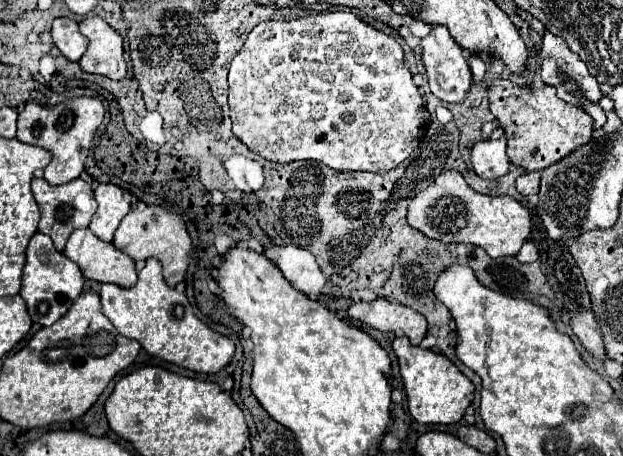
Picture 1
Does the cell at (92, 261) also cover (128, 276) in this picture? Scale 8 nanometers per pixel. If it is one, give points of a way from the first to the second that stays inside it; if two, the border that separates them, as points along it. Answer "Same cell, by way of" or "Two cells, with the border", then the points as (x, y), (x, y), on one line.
Same cell, by way of (107, 269)

